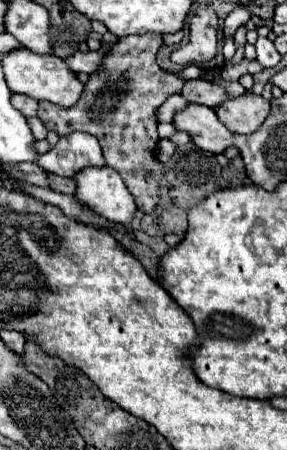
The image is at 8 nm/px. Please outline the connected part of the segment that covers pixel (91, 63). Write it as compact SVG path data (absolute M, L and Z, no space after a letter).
M105 45L99 51L75 51L73 55L65 57L65 63L73 71L93 73L93 69L97 69L97 65L101 63L101 53L105 53Z

